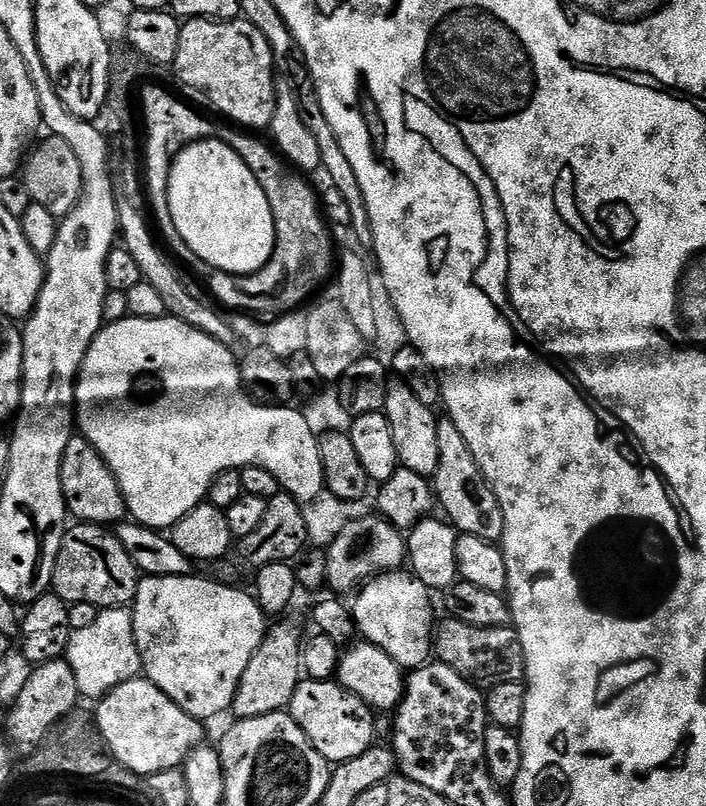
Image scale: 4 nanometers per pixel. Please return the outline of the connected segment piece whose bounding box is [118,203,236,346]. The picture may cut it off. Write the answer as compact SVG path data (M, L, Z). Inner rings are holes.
M121 203L118 208L118 232L121 243L126 248L127 252L134 262L137 263L141 279L151 286L162 297L162 302L165 303L167 313L175 319L182 320L188 325L194 326L200 332L214 337L220 344L233 345L236 337L229 321L223 318L200 301L196 300L185 286L180 282L175 270L165 260L165 253L154 244L156 243L151 227L144 222L144 216L132 204Z

